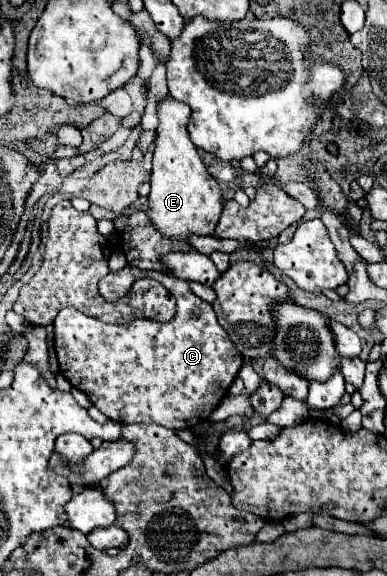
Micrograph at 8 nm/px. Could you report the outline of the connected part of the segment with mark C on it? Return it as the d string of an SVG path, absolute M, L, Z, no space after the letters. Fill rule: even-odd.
M122 268L118 272L108 272L100 280L100 294L108 302L118 302L120 298L128 296L132 284L138 278L154 278L158 280L168 292L176 298L176 314L170 322L154 322L154 320L132 320L128 324L104 324L96 318L80 314L74 308L64 308L58 312L54 320L54 348L58 354L60 372L66 380L82 390L90 402L106 414L110 420L120 424L162 424L170 430L184 430L194 428L188 422L204 422L228 394L230 384L238 376L244 360L238 348L234 348L232 340L226 336L226 330L218 324L216 312L204 300L200 300L194 292L190 292L188 282L180 280L172 274L164 272L142 272L140 268Z

